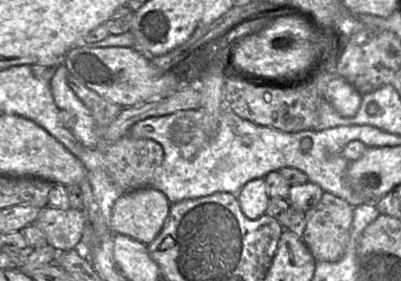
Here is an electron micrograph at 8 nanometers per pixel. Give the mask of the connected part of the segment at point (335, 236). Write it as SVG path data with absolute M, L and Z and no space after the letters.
M324 192L319 203L305 212L306 227L301 238L316 261L336 262L343 257L353 209L347 201Z

